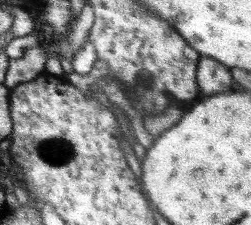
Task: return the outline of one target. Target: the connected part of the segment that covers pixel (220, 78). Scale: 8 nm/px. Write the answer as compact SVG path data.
M201 57L201 69L197 69L196 80L201 85L203 95L227 93L233 89L233 79L229 75L229 69L211 57Z

